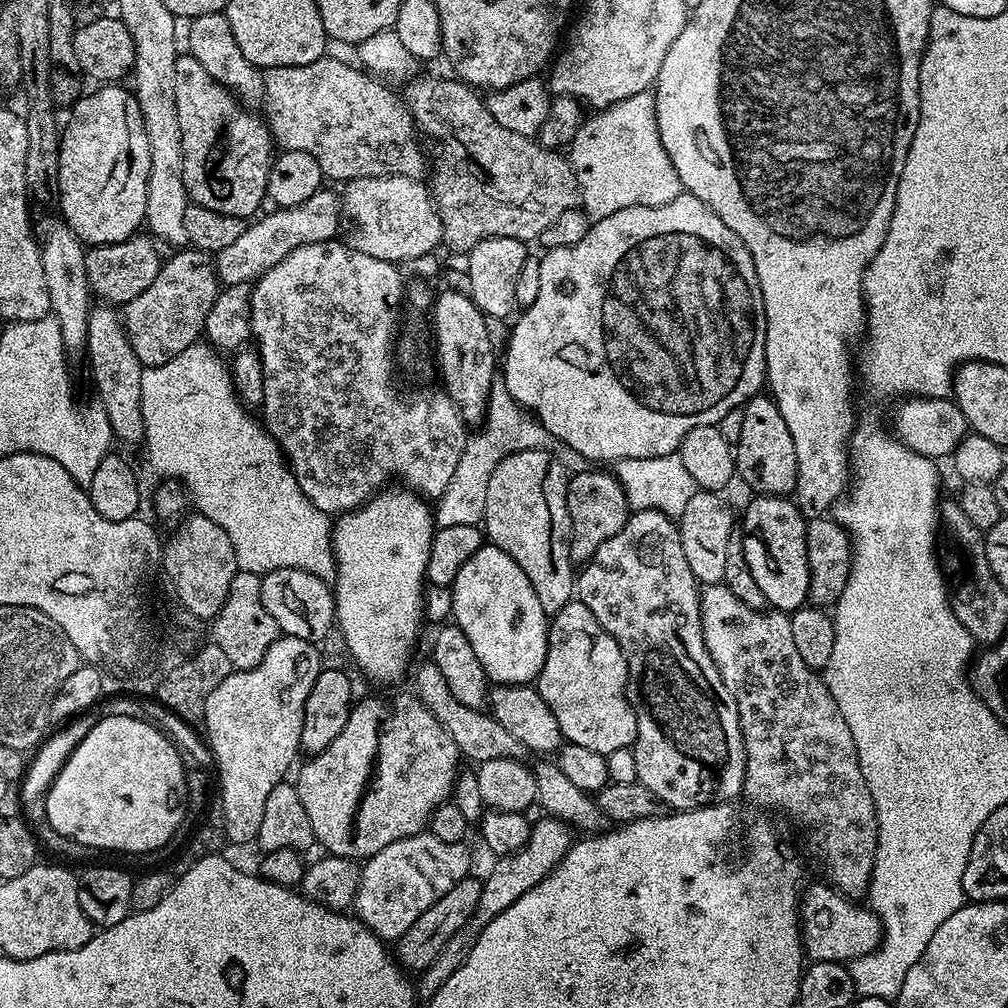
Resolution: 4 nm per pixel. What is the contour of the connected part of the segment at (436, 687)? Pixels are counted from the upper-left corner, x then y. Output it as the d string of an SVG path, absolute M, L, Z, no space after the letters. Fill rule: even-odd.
M431 662L418 664L415 665L417 668L414 695L426 706L426 710L430 710L430 714L434 714L434 718L438 718L438 722L450 734L450 738L454 738L460 755L465 761L473 760L479 765L482 762L490 762L494 758L524 760L529 755L528 748L522 746L522 742L518 742L518 738L510 735L487 711L462 706L462 702L458 702L458 698L450 694L450 686L446 686L446 678L442 678L442 670L438 670L436 664Z

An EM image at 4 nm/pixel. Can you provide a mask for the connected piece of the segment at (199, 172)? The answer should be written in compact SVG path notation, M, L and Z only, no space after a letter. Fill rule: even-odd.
M187 54L176 57L174 102L178 106L178 126L182 130L182 178L186 182L189 201L206 206L206 210L218 210L218 214L255 217L268 194L270 166L274 159L274 141L267 123L237 100L229 88L210 78L198 58Z

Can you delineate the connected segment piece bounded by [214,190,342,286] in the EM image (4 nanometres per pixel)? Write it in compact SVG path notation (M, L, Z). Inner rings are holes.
M321 190L315 192L304 204L293 208L276 208L269 216L263 216L249 223L242 238L237 238L232 245L226 246L226 250L215 253L214 267L221 285L255 282L266 270L282 262L286 254L298 250L298 246L337 239L341 235L342 200L337 193L335 196L332 192Z

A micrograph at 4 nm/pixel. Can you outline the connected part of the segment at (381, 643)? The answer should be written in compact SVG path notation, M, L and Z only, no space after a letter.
M403 486L385 487L356 511L343 513L333 523L332 549L336 555L334 624L344 640L347 655L352 655L351 663L369 681L392 684L407 670L408 663L409 668L413 663L412 651L416 648L420 624L424 620L426 562L430 562L433 531L434 512L429 501Z

